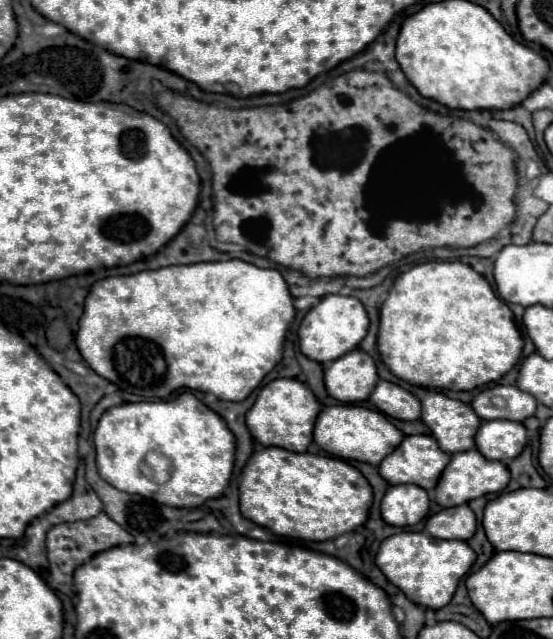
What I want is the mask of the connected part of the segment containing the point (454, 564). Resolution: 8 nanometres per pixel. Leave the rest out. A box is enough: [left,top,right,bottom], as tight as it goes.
[375,531,475,609]

